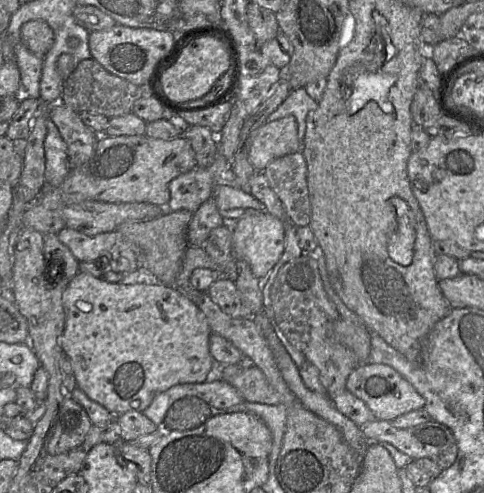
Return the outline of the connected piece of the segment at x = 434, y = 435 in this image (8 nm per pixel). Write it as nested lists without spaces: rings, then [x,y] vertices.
[[[375,419],[364,426],[363,433],[371,442],[388,442],[412,460],[428,458],[434,461],[442,470],[453,465],[457,457],[457,443],[452,431],[441,423],[429,421],[411,428],[394,427],[390,421]]]

